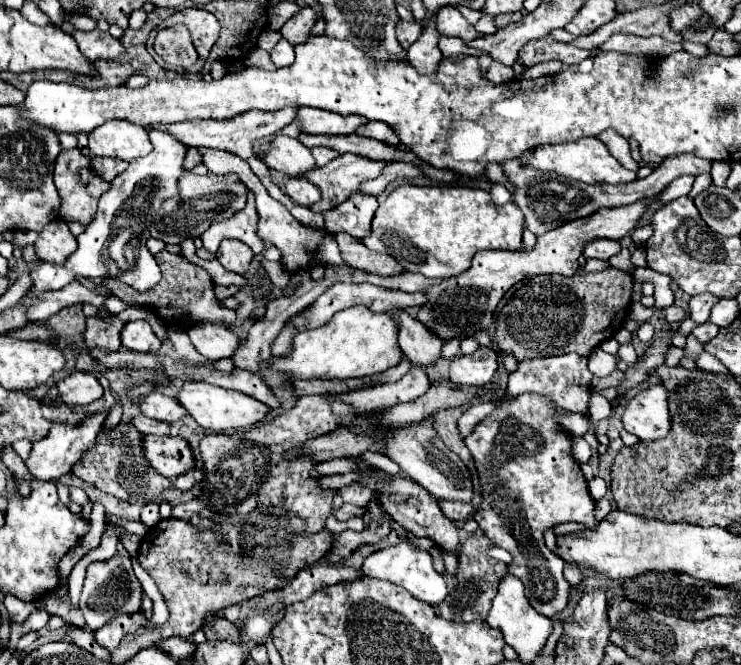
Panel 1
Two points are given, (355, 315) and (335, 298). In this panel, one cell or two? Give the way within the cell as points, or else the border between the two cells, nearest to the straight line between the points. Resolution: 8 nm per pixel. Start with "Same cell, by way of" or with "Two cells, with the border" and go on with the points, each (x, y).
Two cells, with the border (299, 331), (319, 328), (327, 324), (334, 314), (356, 304), (368, 306), (368, 308), (377, 313), (390, 313)

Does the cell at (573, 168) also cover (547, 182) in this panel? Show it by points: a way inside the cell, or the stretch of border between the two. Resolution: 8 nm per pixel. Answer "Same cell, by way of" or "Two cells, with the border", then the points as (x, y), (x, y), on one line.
Two cells, with the border (533, 151), (533, 157), (529, 159), (529, 165), (542, 172), (553, 172), (568, 180), (585, 182), (591, 185), (597, 183), (605, 185), (626, 183)

